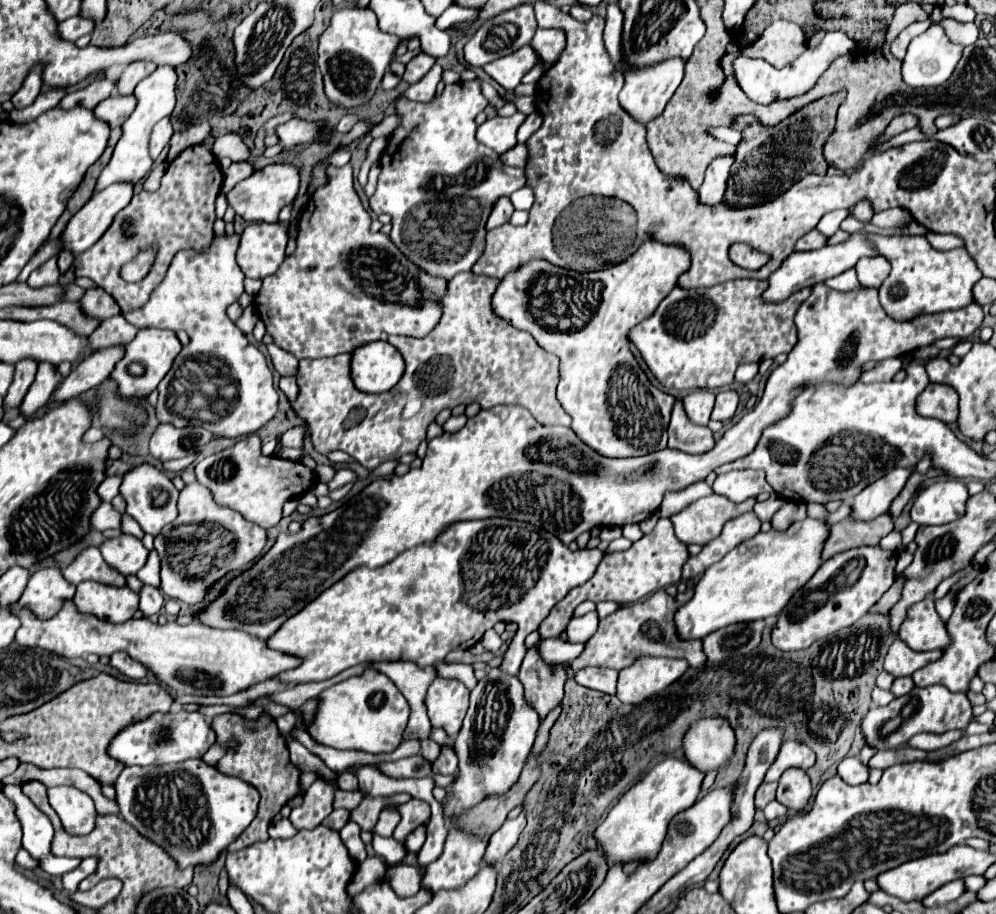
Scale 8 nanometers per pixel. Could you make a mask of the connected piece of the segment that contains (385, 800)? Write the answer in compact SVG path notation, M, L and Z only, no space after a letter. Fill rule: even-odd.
M400 793L389 797L365 796L364 800L350 814L352 819L363 831L371 831L378 821L382 809L387 805L400 805L408 802L411 796L407 793Z

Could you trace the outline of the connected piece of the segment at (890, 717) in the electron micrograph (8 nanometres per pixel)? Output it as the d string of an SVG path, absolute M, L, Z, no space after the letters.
M930 685L930 687L914 687L908 695L894 699L886 707L874 707L862 721L862 733L866 735L866 743L878 749L896 749L906 745L906 741L916 733L946 733L952 729L966 731L972 721L972 705L966 693L952 693L946 687Z

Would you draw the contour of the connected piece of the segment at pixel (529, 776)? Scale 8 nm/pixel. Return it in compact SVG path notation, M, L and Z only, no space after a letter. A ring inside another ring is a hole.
M558 705L556 709L552 709L552 711L542 719L542 725L540 725L540 729L538 729L536 743L534 743L534 747L532 747L532 751L530 751L530 757L528 757L528 761L526 761L522 773L520 773L520 779L518 779L504 795L486 795L478 805L474 805L466 815L462 815L462 819L458 821L456 827L460 827L462 831L472 831L472 833L476 833L476 835L492 835L492 833L506 821L506 815L508 815L514 807L522 805L526 793L530 791L530 787L532 787L532 785L538 781L538 777L540 777L540 769L538 769L538 761L536 761L536 759L538 759L538 755L544 751L544 747L546 747L546 743L548 743L548 739L550 739L550 727L552 727L554 721L558 719L558 715L560 715L560 705Z

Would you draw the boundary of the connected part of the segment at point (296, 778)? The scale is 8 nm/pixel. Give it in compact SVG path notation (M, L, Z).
M226 713L226 715L218 715L218 717L212 719L212 729L216 731L216 737L218 737L220 743L228 741L228 739L236 739L238 741L238 747L228 751L228 755L224 755L224 759L220 759L216 763L216 769L220 773L224 773L224 775L232 775L232 777L238 777L238 779L250 783L260 793L258 815L250 823L248 831L244 831L234 843L228 845L228 851L238 851L238 849L248 847L250 843L266 841L268 839L268 827L270 827L274 815L292 797L304 793L302 787L300 787L300 771L288 761L286 741L278 733L278 727L276 727L274 719L268 717L268 715L262 715L258 721L248 721L248 719L242 719L238 715Z

